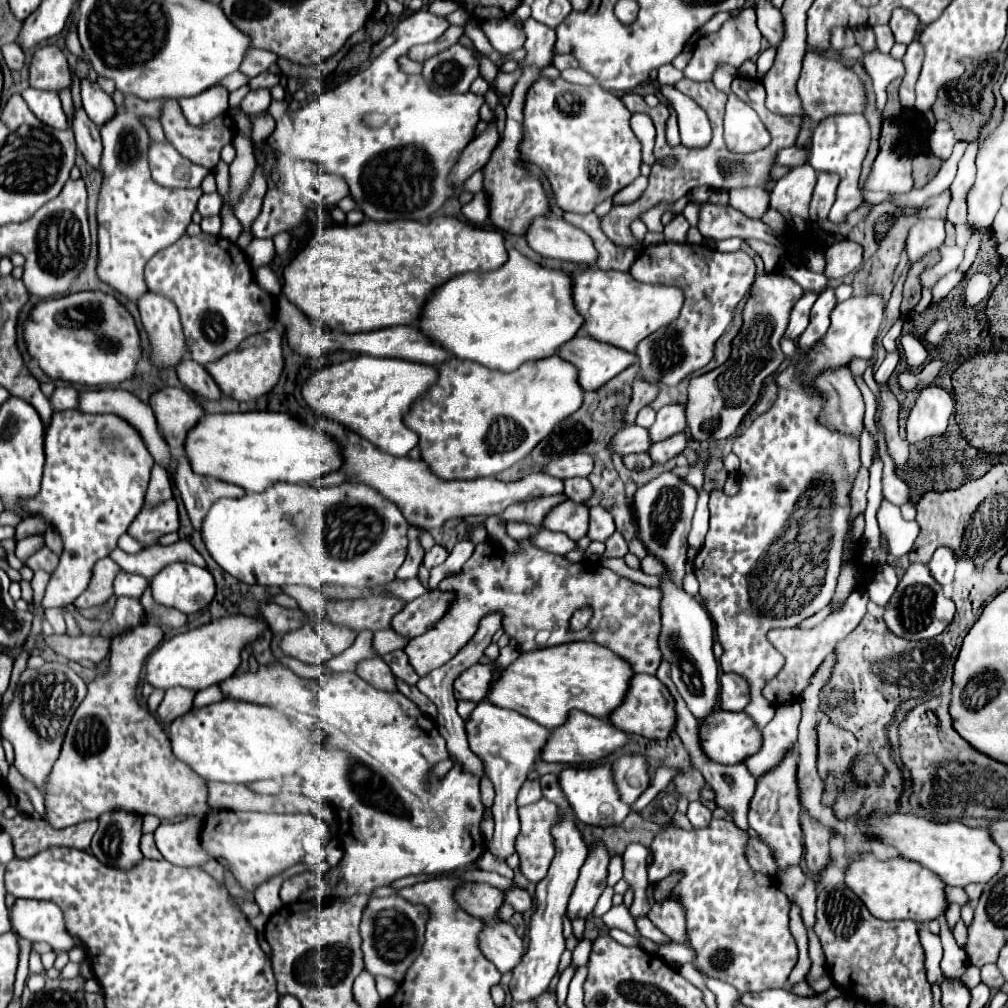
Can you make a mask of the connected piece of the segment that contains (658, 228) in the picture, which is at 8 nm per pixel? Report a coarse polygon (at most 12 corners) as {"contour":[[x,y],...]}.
{"contour":[[660,207],[642,215],[646,227],[654,233],[662,233]]}

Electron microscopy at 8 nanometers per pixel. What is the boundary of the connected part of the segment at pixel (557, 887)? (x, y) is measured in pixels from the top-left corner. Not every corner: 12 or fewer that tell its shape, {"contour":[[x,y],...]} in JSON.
{"contour":[[558,775],[540,777],[556,803],[556,855],[536,885],[530,943],[512,973],[518,1003],[548,989],[566,949],[566,913],[588,847]]}

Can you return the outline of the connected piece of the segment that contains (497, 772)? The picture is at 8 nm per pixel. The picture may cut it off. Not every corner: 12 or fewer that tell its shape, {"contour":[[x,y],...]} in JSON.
{"contour":[[480,701],[464,721],[496,789],[488,851],[506,861],[520,833],[516,793],[550,731]]}

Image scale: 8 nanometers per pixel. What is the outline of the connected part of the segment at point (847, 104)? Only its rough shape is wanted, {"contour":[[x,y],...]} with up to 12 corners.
{"contour":[[808,51],[798,95],[812,121],[862,113],[864,87],[844,61]]}

